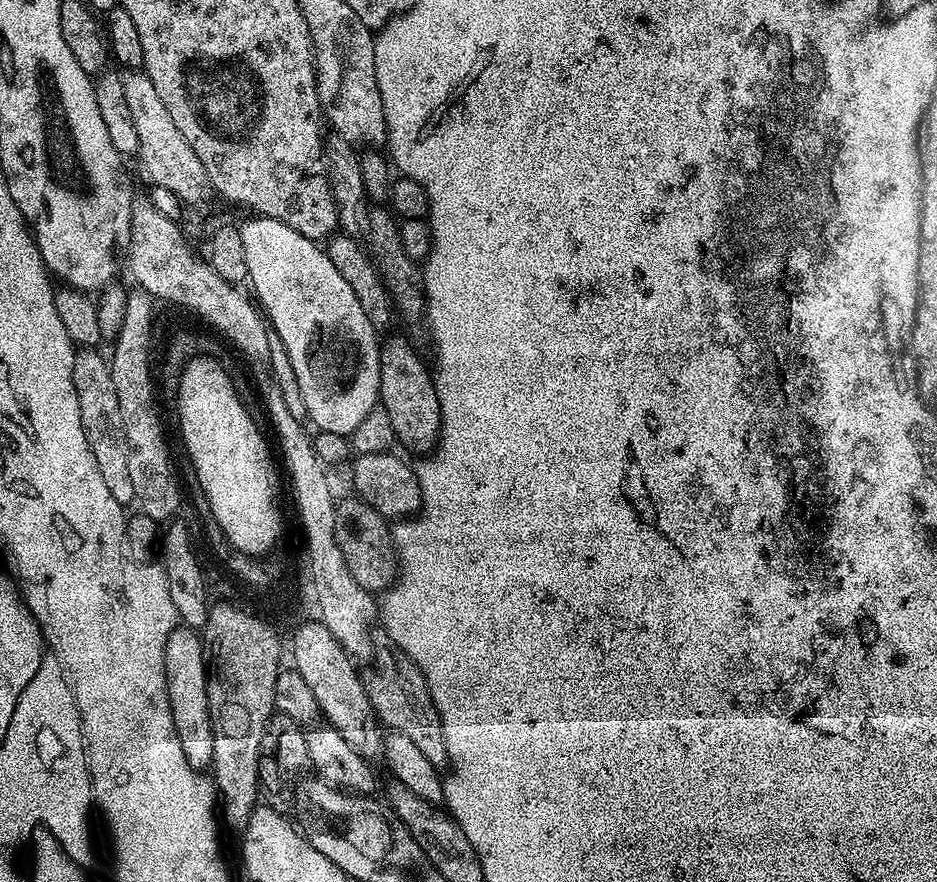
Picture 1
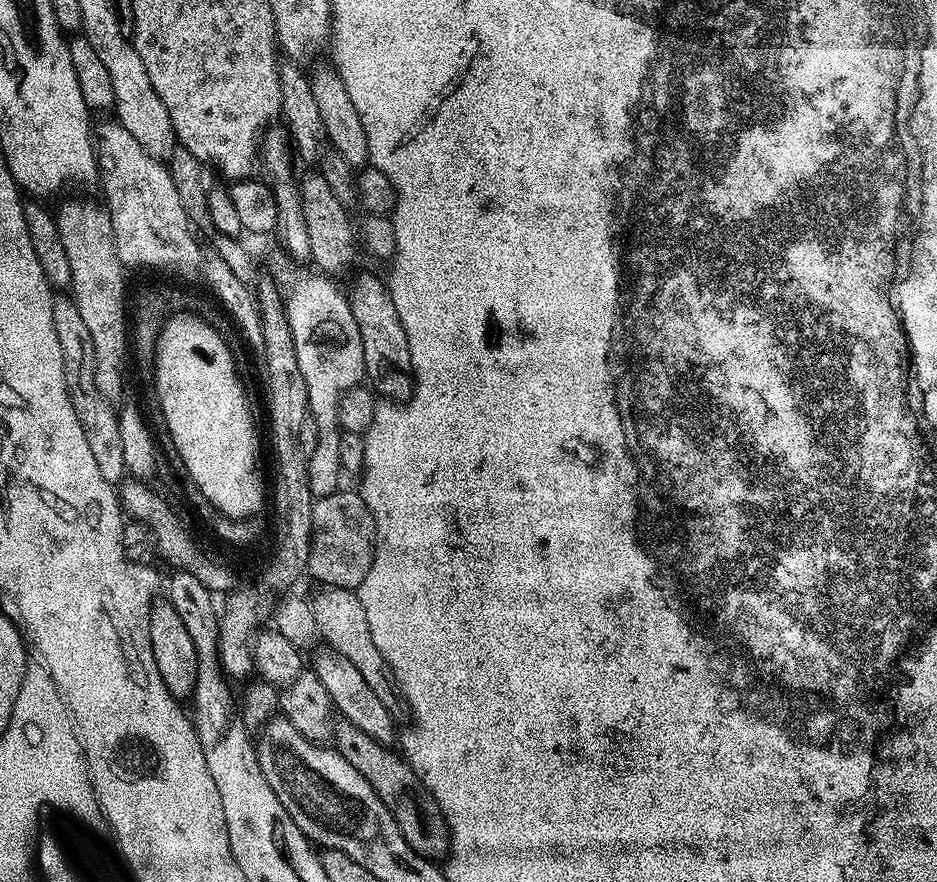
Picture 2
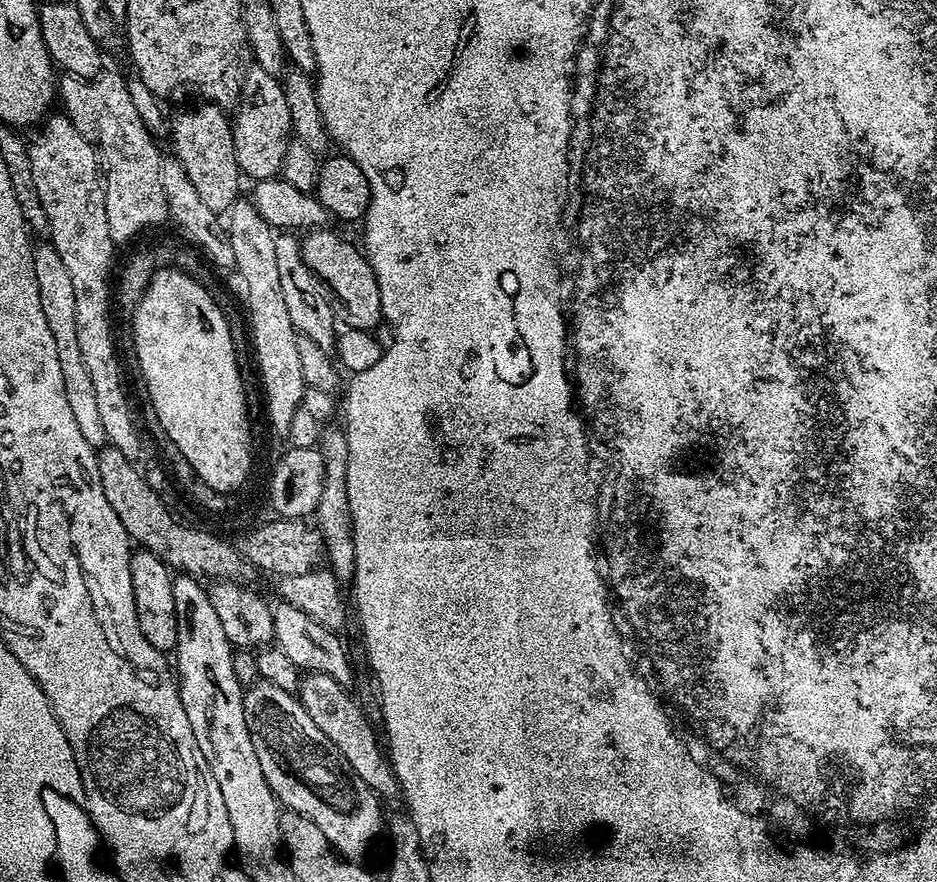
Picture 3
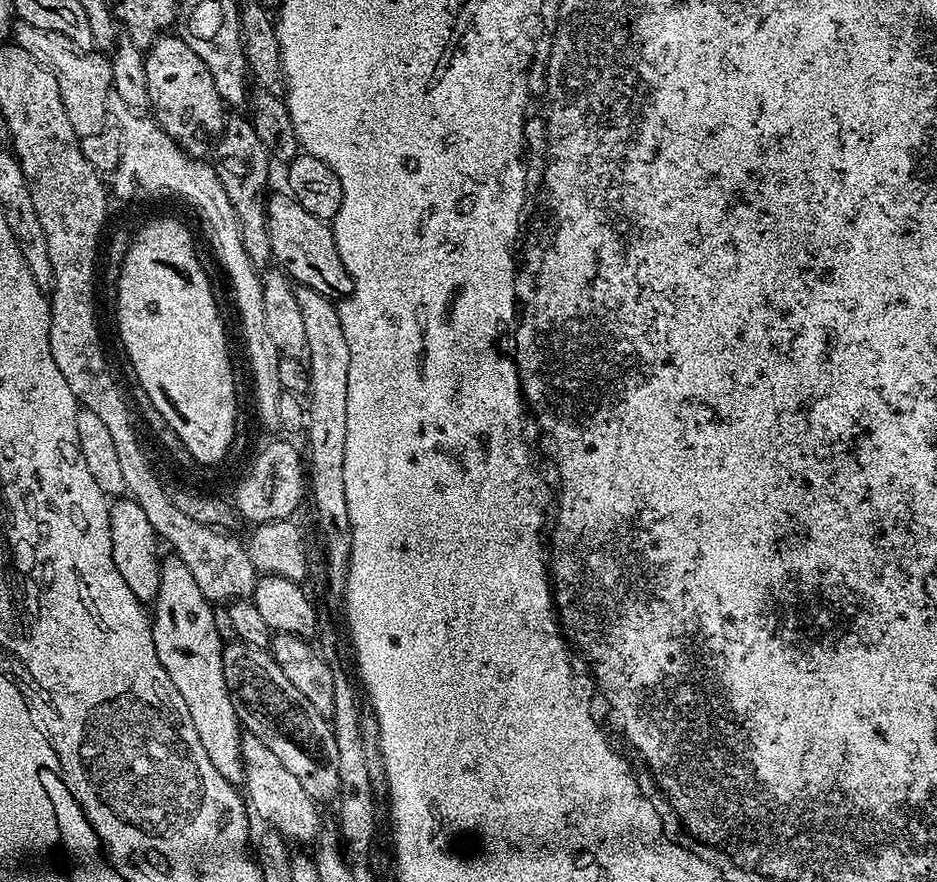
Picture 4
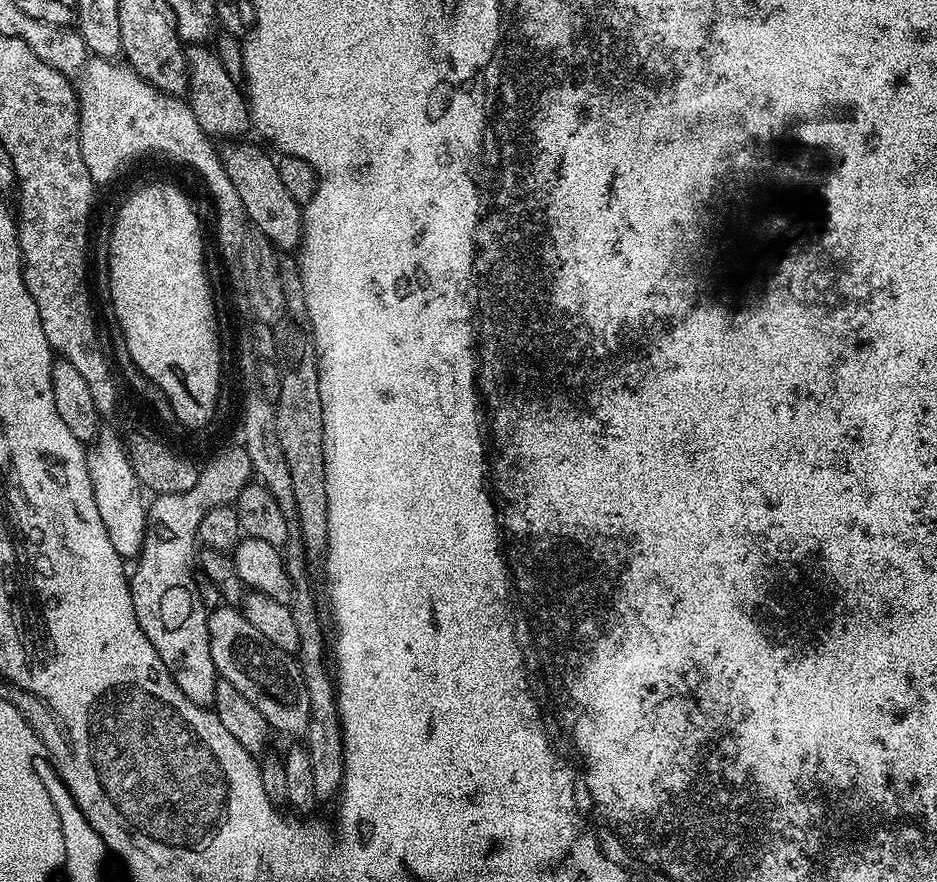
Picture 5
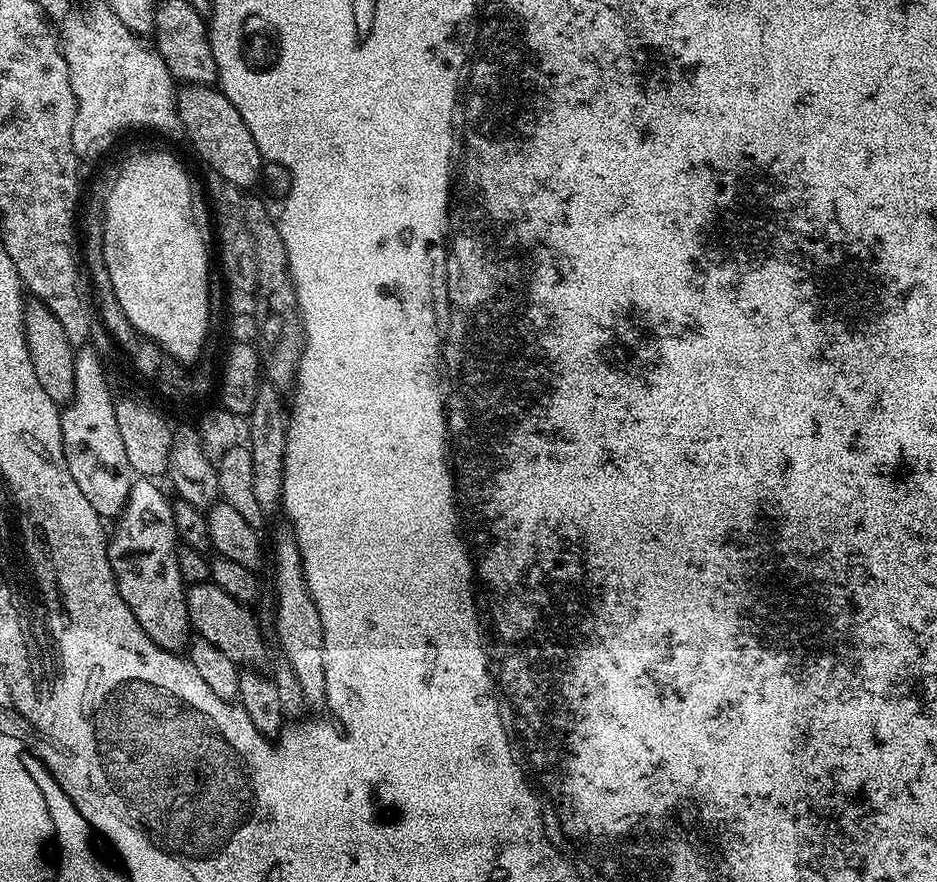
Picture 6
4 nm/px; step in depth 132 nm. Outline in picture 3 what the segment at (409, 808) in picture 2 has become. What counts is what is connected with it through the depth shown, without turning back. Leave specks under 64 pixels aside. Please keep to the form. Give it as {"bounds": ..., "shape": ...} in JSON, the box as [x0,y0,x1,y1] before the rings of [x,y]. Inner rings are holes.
{"bounds":[298,672,401,798],"shape":[[[304,672],[300,677],[298,699],[300,705],[306,710],[306,714],[310,714],[310,718],[314,718],[314,726],[318,726],[318,730],[322,730],[322,734],[326,734],[326,738],[330,738],[330,742],[334,742],[334,746],[338,746],[342,758],[346,758],[346,762],[354,770],[356,779],[366,782],[366,786],[370,786],[370,790],[381,798],[399,797],[401,795],[400,781],[396,779],[396,770],[392,767],[391,759],[382,747],[381,737],[378,732],[378,737],[376,737],[376,732],[372,729],[375,728],[373,721],[368,719],[359,699],[353,693],[351,696],[348,691],[349,689],[345,685],[334,682],[334,678],[330,678],[330,674]]]}

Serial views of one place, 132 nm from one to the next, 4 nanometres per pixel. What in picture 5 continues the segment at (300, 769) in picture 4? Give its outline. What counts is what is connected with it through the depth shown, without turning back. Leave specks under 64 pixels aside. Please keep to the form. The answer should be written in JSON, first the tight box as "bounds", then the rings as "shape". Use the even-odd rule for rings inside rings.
{"bounds":[208,607,310,737],"shape":[[[213,607],[208,614],[210,658],[214,658],[217,677],[230,682],[230,686],[234,686],[234,690],[238,690],[238,694],[242,694],[242,698],[246,698],[254,706],[254,710],[262,713],[273,733],[281,732],[284,736],[303,737],[310,722],[310,694],[306,694],[304,673],[299,663],[289,653],[278,650],[274,642],[270,642],[270,638],[262,638],[262,633],[251,622],[246,622],[239,607],[219,607]]]}

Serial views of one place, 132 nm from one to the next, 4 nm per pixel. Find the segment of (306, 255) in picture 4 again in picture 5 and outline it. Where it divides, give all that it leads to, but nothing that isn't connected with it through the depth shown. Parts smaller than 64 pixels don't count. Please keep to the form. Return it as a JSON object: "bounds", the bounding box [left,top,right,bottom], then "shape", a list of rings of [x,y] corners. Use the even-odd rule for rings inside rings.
{"bounds":[220,142,304,253],"shape":[[[244,142],[225,143],[228,145],[222,148],[220,160],[224,163],[226,174],[230,174],[230,182],[234,182],[234,190],[238,190],[238,198],[242,198],[247,223],[262,230],[274,248],[281,253],[288,252],[291,248],[299,249],[304,231],[301,204],[290,198],[282,178],[278,178],[277,161],[271,160],[256,144],[240,143]]]}

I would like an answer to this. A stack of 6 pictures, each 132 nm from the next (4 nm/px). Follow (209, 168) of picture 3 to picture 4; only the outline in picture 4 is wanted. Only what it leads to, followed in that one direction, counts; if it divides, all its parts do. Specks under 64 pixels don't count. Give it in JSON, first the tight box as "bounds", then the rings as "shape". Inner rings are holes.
{"bounds":[144,34,226,158],"shape":[[[161,34],[144,52],[144,66],[148,108],[156,123],[174,138],[174,142],[181,144],[185,152],[197,158],[207,157],[224,129],[226,105],[218,94],[218,86],[214,86],[210,70],[206,70],[206,62],[202,62],[202,58],[198,58],[198,54],[194,54],[194,50],[190,50],[190,46],[186,46],[186,42],[178,34]]]}

